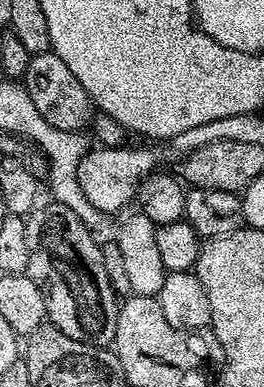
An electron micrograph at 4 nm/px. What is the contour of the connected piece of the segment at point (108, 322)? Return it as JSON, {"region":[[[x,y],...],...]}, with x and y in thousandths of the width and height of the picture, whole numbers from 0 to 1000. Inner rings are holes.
{"region":[[[208,519],[182,525],[178,535],[163,530],[129,535],[125,545],[95,558],[106,612],[106,685],[95,708],[114,711],[121,726],[136,726],[136,736],[167,757],[174,822],[201,842],[227,848],[258,871],[273,871],[273,881],[303,881],[337,897],[413,899],[432,884],[439,860],[455,767],[424,747],[424,726],[409,726],[383,636],[273,543]]]}

